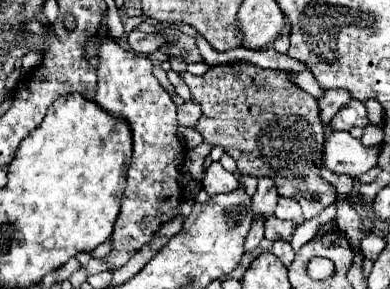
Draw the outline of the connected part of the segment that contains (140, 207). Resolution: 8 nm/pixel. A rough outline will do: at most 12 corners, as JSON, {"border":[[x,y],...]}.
{"border":[[102,16],[94,102],[128,120],[134,154],[112,270],[178,216],[184,144],[152,62]]}

